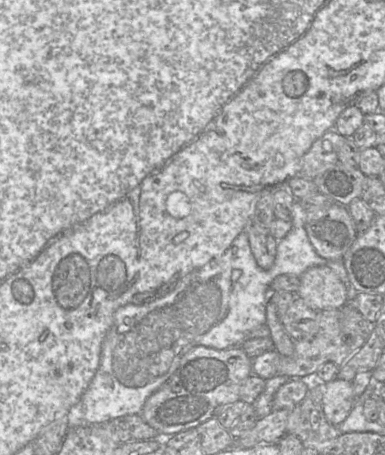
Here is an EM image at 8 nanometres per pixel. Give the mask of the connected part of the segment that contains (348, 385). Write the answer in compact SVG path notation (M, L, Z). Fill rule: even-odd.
M334 378L330 382L320 382L322 408L325 417L332 425L342 423L355 402L352 382Z

